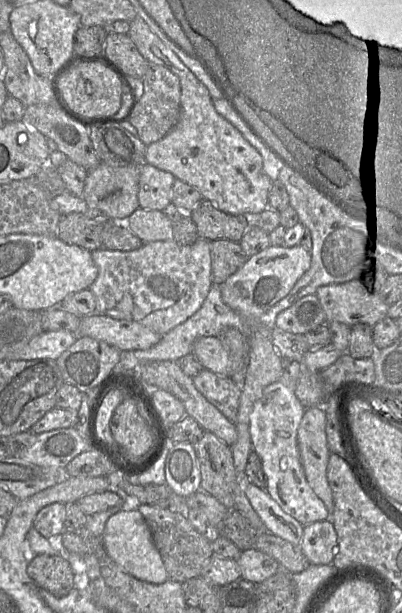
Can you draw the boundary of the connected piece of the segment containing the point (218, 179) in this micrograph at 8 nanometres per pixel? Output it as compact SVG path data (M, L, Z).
M141 18L130 22L127 34L149 65L159 65L175 74L180 82L179 118L162 139L146 147L145 161L195 187L203 199L231 215L253 217L269 207L272 181L263 170L260 154L227 120L220 116L206 87L150 30Z

